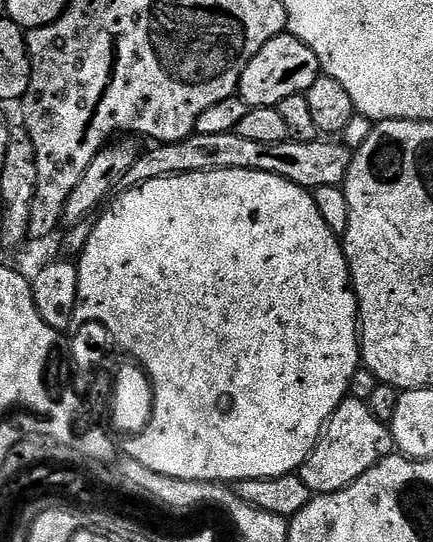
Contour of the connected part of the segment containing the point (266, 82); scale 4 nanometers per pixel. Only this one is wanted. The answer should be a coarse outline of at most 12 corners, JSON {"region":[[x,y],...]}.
{"region":[[272,38],[244,70],[246,108],[278,108],[316,82],[318,55]]}

